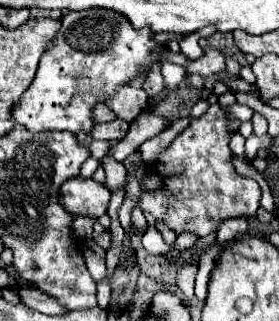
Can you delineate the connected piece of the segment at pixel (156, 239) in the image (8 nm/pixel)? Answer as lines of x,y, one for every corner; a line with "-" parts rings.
149,226
147,232
143,234
143,246
145,246
145,250
147,250
149,254
163,254
163,252
169,250
167,242
163,240
161,232
155,230
155,226

